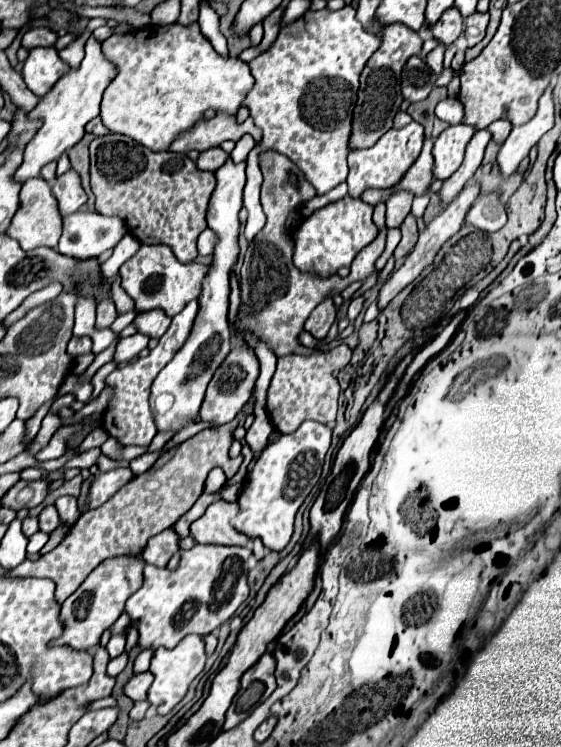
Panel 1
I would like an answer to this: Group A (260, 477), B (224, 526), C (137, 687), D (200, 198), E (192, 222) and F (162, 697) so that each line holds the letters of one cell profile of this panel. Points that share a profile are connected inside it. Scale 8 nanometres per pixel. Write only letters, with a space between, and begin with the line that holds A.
A
B
C
D E
F

